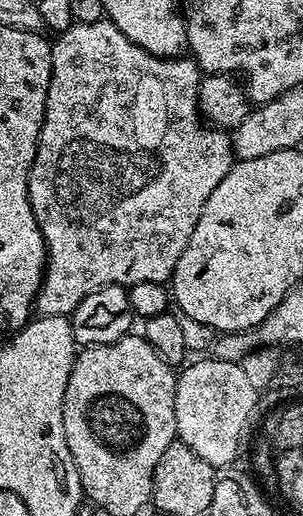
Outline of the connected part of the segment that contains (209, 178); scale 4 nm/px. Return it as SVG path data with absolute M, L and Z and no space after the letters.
M109 19L97 22L74 22L65 31L58 33L51 44L51 81L47 105L43 115L43 125L39 131L39 148L35 151L33 166L29 174L29 202L37 218L37 226L47 244L47 266L43 274L43 285L35 297L34 311L39 316L70 317L73 310L93 290L101 290L110 284L130 286L137 282L157 282L167 284L173 270L189 242L193 238L193 226L209 202L209 194L217 190L221 178L229 174L232 164L236 163L235 146L232 137L226 131L208 126L199 111L198 88L201 79L199 65L194 59L160 58L151 56L141 46L134 44Z

